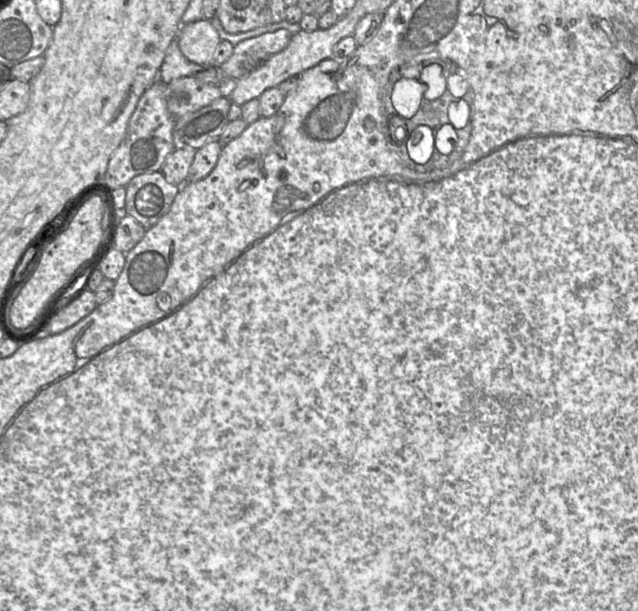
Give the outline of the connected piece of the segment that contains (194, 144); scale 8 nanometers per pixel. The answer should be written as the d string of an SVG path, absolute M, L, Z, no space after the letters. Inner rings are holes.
M220 97L208 106L176 119L173 129L175 149L198 150L217 140L229 122L231 104L230 98Z

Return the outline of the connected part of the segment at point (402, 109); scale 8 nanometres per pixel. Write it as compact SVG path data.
M398 79L391 89L391 101L396 113L404 118L412 118L419 109L420 99L426 87L415 79Z

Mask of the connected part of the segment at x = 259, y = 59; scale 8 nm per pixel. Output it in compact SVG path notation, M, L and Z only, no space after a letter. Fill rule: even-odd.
M279 29L274 32L268 32L253 38L245 39L234 46L232 55L221 65L204 68L202 71L195 73L195 75L187 77L195 77L202 83L214 84L217 86L224 79L238 80L249 74L270 56L285 49L291 37L292 34L290 31L287 29Z

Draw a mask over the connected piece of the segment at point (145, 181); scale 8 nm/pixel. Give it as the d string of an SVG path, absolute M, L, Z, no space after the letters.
M160 170L135 176L125 187L126 213L149 229L168 212L180 187L169 183Z

